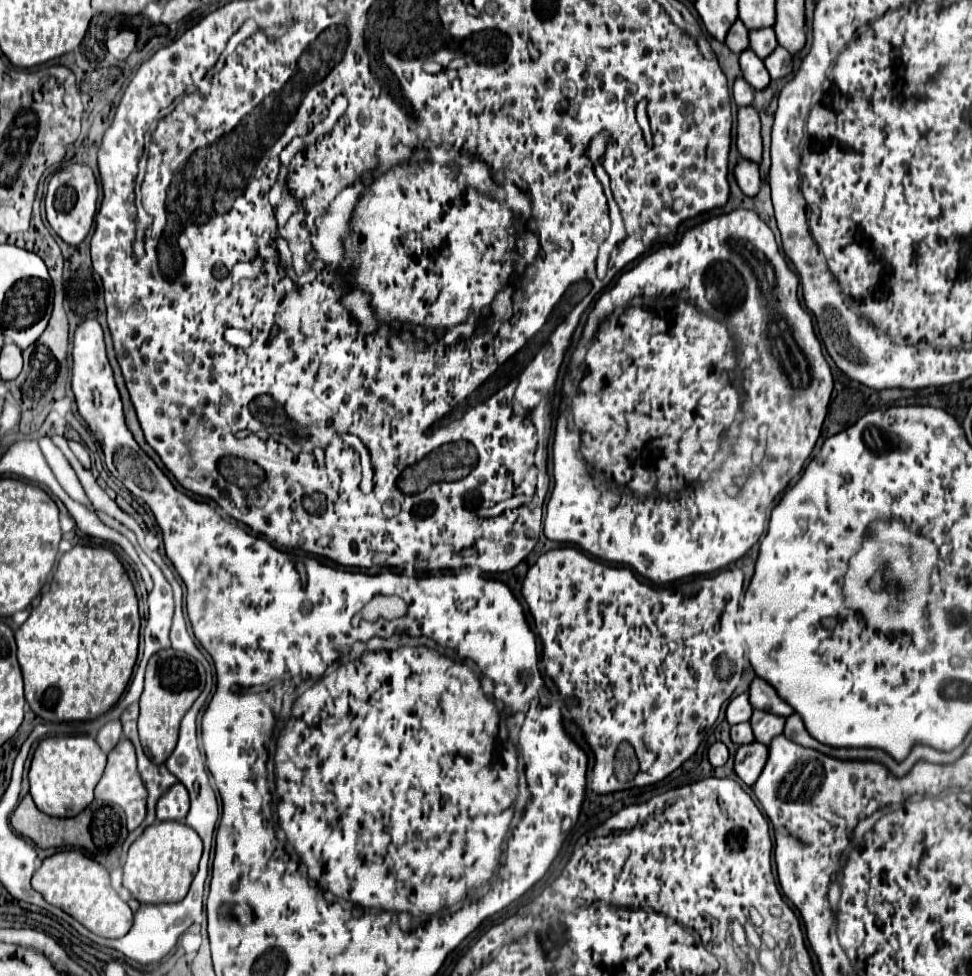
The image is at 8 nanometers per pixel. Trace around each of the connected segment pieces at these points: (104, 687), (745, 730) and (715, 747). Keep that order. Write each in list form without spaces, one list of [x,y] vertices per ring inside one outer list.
[[[74,546],[70,552],[66,552],[60,560],[58,560],[58,568],[54,572],[54,578],[50,582],[50,590],[46,594],[42,594],[40,604],[36,608],[32,608],[30,618],[16,630],[17,660],[24,674],[24,692],[26,692],[26,700],[30,704],[30,708],[44,720],[50,722],[74,722],[74,720],[94,720],[98,716],[102,716],[104,712],[108,712],[118,698],[122,696],[122,692],[128,686],[128,680],[132,676],[132,668],[136,662],[136,654],[139,648],[139,631],[140,631],[140,615],[138,610],[138,600],[136,600],[136,592],[134,586],[124,570],[124,566],[120,564],[120,560],[106,548],[94,548],[94,546]]]
[[[744,722],[744,724],[736,724],[736,726],[732,726],[732,728],[730,728],[730,738],[732,738],[732,742],[738,744],[738,746],[754,742],[754,734],[752,734],[750,724]]]
[[[714,742],[708,750],[708,760],[710,764],[716,768],[716,766],[724,766],[726,760],[728,760],[728,748],[722,744],[722,742]]]

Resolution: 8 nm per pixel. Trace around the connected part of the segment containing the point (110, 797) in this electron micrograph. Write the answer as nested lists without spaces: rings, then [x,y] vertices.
[[[122,738],[118,742],[118,746],[108,754],[108,764],[106,770],[94,790],[96,800],[104,800],[104,802],[114,802],[118,806],[122,806],[122,810],[126,812],[126,826],[128,832],[132,832],[134,828],[138,828],[146,816],[146,788],[142,786],[140,774],[136,770],[136,752],[134,746],[128,738]]]

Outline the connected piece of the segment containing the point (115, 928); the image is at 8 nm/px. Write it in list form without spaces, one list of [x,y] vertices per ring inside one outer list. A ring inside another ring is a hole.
[[[62,850],[44,858],[42,866],[32,876],[32,886],[48,904],[64,910],[98,936],[120,938],[132,928],[132,910],[112,888],[106,868],[80,850]]]

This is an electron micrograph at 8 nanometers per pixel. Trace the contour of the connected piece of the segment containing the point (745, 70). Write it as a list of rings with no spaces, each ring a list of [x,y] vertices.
[[[746,48],[740,54],[740,68],[742,68],[742,74],[744,74],[746,82],[756,90],[766,88],[766,84],[770,82],[770,76],[764,68],[764,62],[750,48]]]

